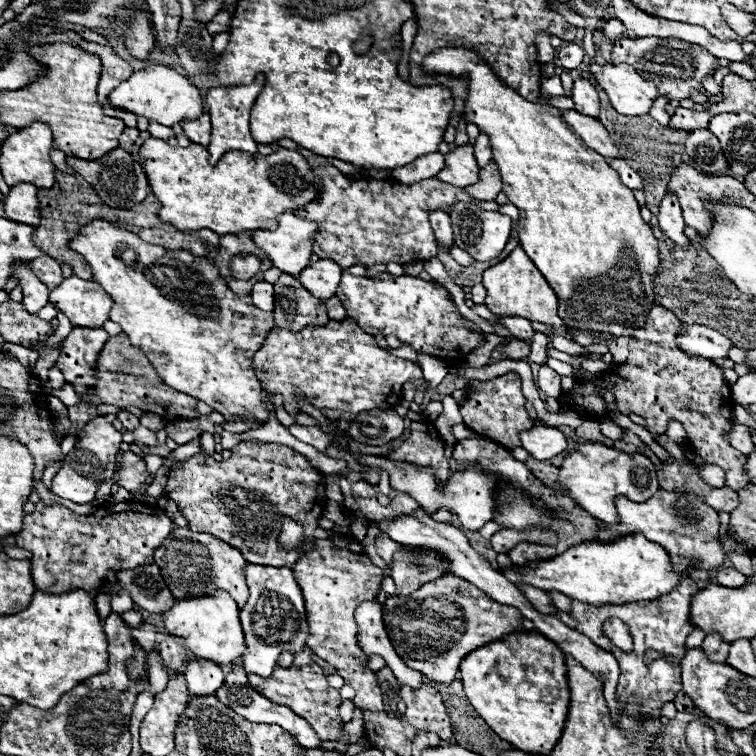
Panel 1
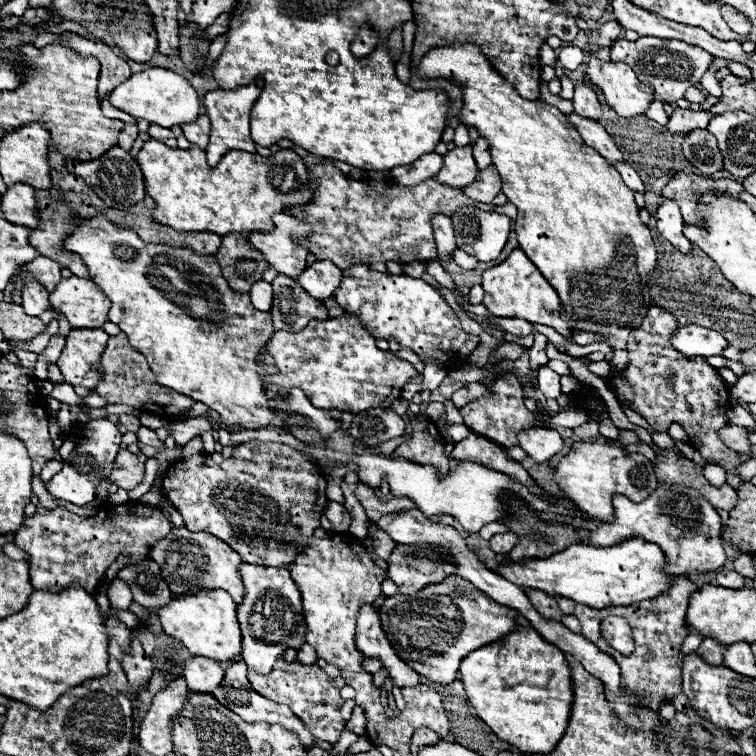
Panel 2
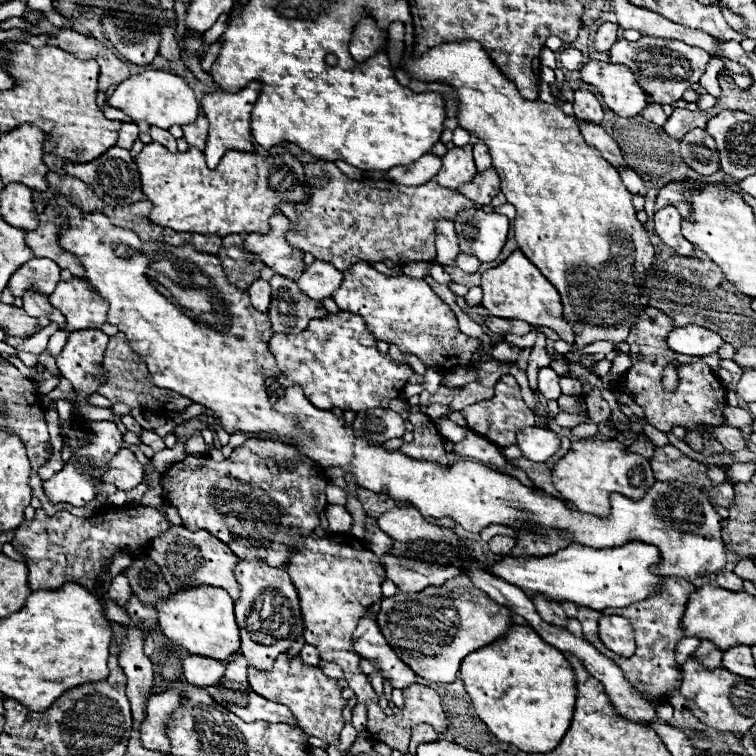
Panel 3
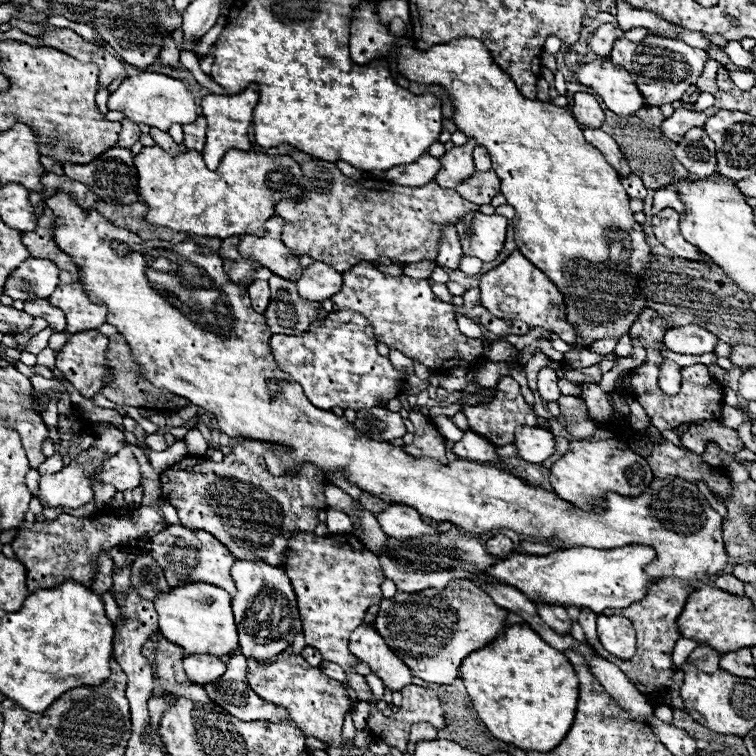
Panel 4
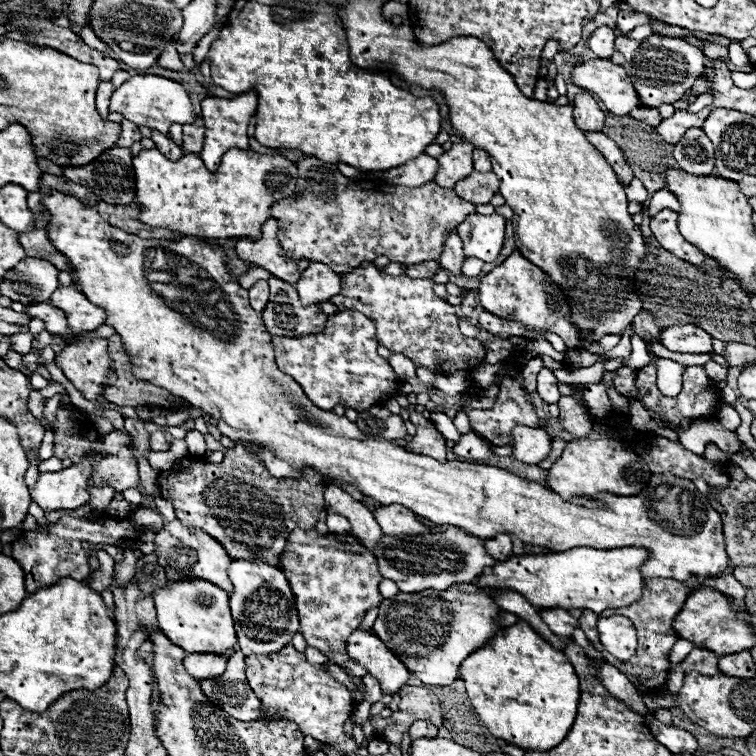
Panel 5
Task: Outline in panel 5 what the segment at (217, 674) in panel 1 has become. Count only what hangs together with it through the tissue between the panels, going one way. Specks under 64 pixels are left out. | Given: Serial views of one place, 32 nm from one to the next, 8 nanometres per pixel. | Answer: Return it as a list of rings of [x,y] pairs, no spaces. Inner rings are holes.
[[[212,652],[188,654],[184,658],[184,668],[196,680],[216,678],[218,674],[222,674],[226,670],[226,656],[224,654],[212,654]]]

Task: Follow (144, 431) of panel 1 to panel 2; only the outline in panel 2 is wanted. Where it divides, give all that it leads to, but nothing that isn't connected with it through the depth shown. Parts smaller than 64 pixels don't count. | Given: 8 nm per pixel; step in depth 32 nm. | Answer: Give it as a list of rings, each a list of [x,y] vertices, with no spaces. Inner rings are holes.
[[[140,426],[140,430],[136,432],[136,436],[138,436],[138,442],[142,442],[142,444],[150,444],[150,446],[154,446],[156,450],[162,450],[162,448],[164,448],[164,442],[156,436],[154,430],[148,430],[148,428]]]

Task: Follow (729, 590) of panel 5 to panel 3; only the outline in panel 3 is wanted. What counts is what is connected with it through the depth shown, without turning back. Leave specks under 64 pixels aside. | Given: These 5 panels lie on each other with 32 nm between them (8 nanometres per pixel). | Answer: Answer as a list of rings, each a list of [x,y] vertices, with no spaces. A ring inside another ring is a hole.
[[[720,572],[716,578],[716,586],[730,590],[730,592],[740,592],[742,590],[742,580],[734,572]]]

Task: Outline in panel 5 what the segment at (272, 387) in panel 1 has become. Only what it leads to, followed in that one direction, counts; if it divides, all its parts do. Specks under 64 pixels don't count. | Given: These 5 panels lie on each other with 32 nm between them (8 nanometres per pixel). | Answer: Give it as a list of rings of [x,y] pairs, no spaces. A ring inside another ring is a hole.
[[[344,310],[328,318],[326,330],[312,336],[300,336],[300,338],[272,338],[276,362],[278,368],[284,374],[290,374],[306,392],[306,396],[324,410],[333,410],[334,406],[342,404],[344,408],[353,408],[362,411],[380,404],[384,400],[390,400],[394,396],[394,386],[398,384],[398,376],[390,368],[390,364],[376,352],[376,326],[360,312]]]

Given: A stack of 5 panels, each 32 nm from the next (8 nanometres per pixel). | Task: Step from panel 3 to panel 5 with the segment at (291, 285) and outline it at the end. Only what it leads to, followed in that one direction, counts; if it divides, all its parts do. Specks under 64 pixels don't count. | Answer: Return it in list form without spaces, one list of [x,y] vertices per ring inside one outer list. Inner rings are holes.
[[[270,278],[270,300],[262,312],[266,330],[272,336],[298,338],[324,330],[326,314],[318,306],[302,306],[298,292],[288,282]]]

